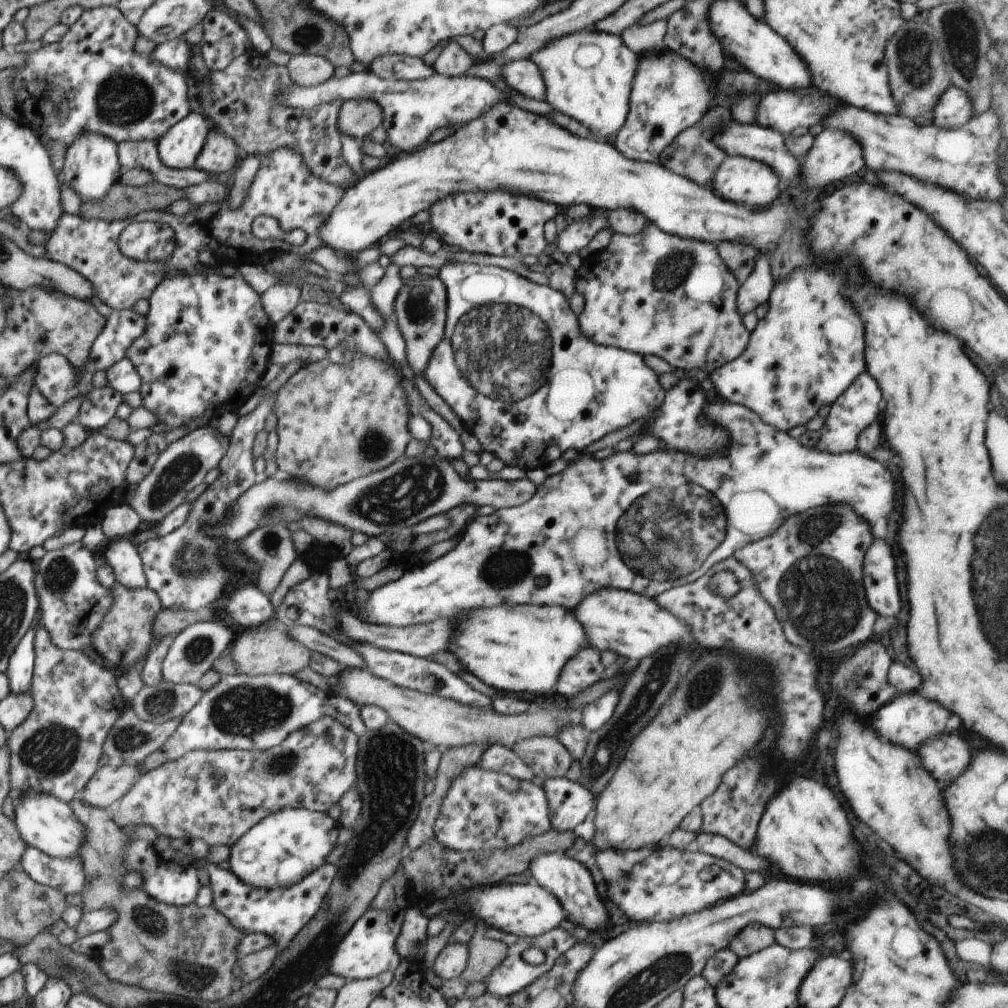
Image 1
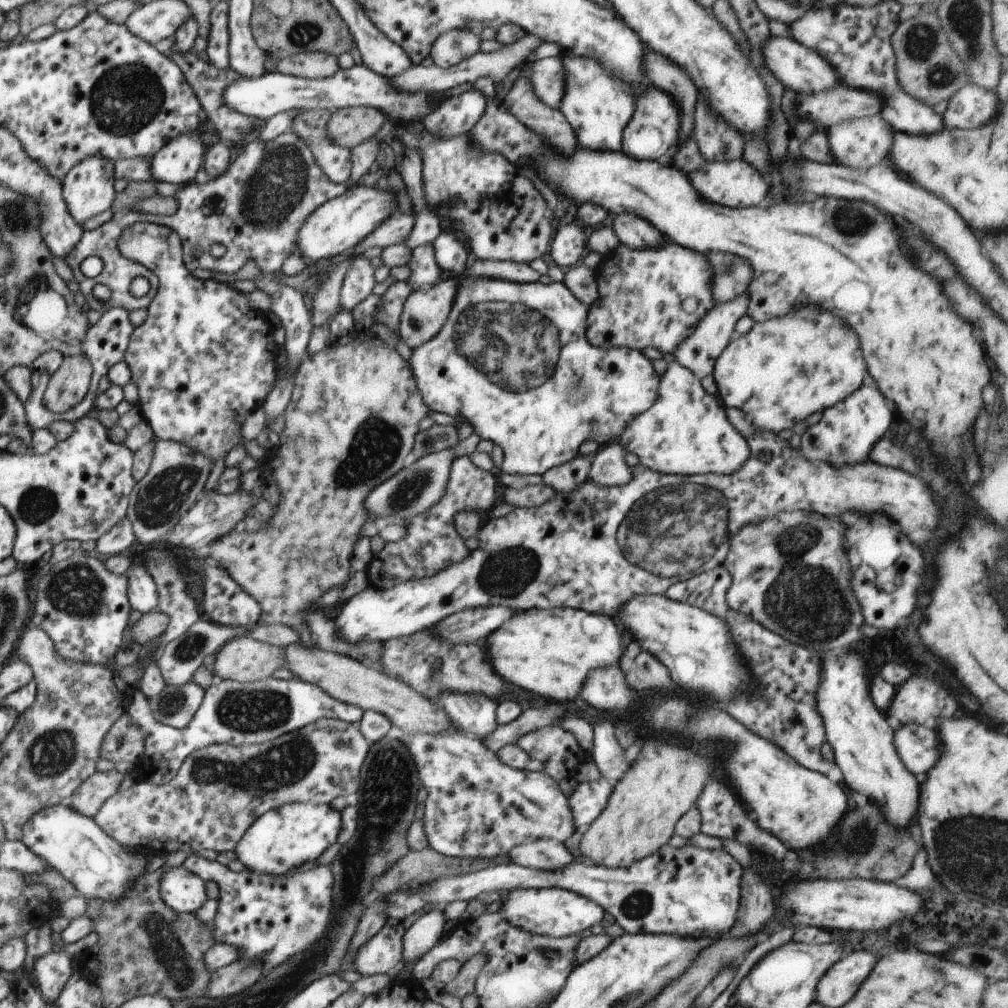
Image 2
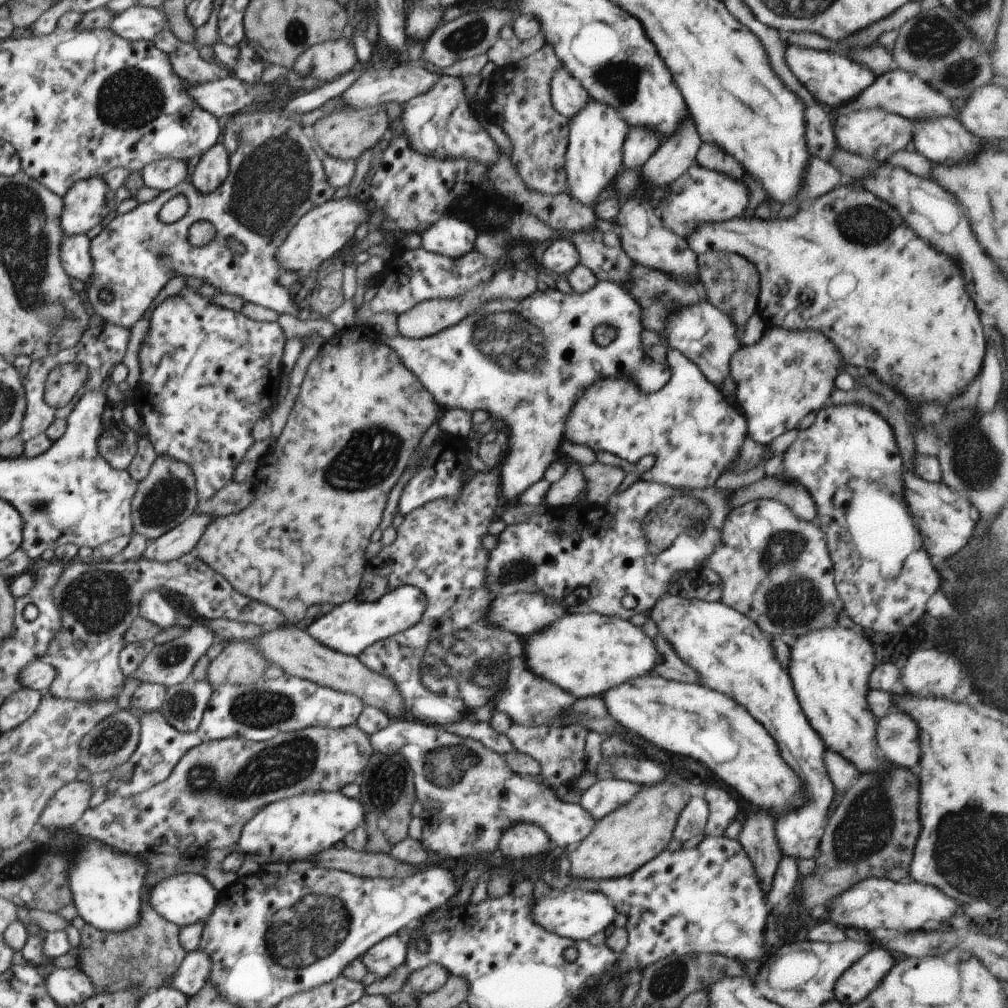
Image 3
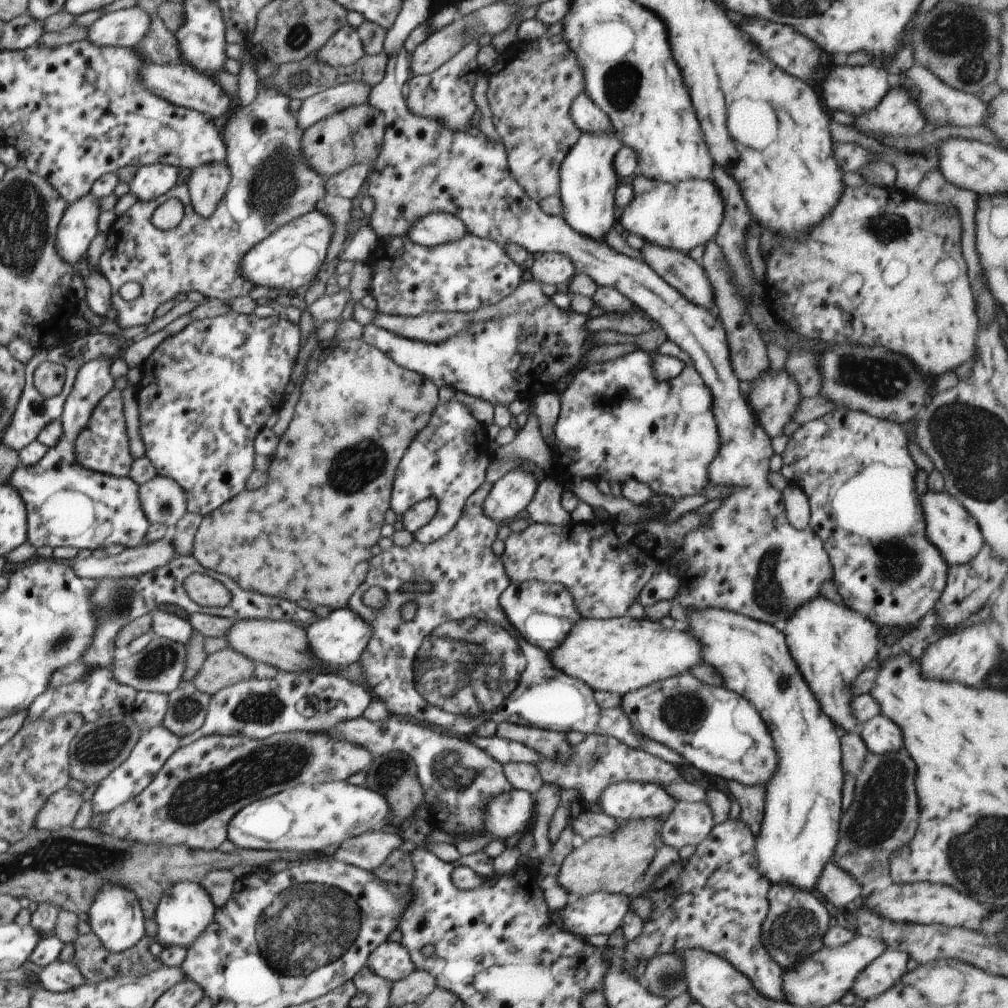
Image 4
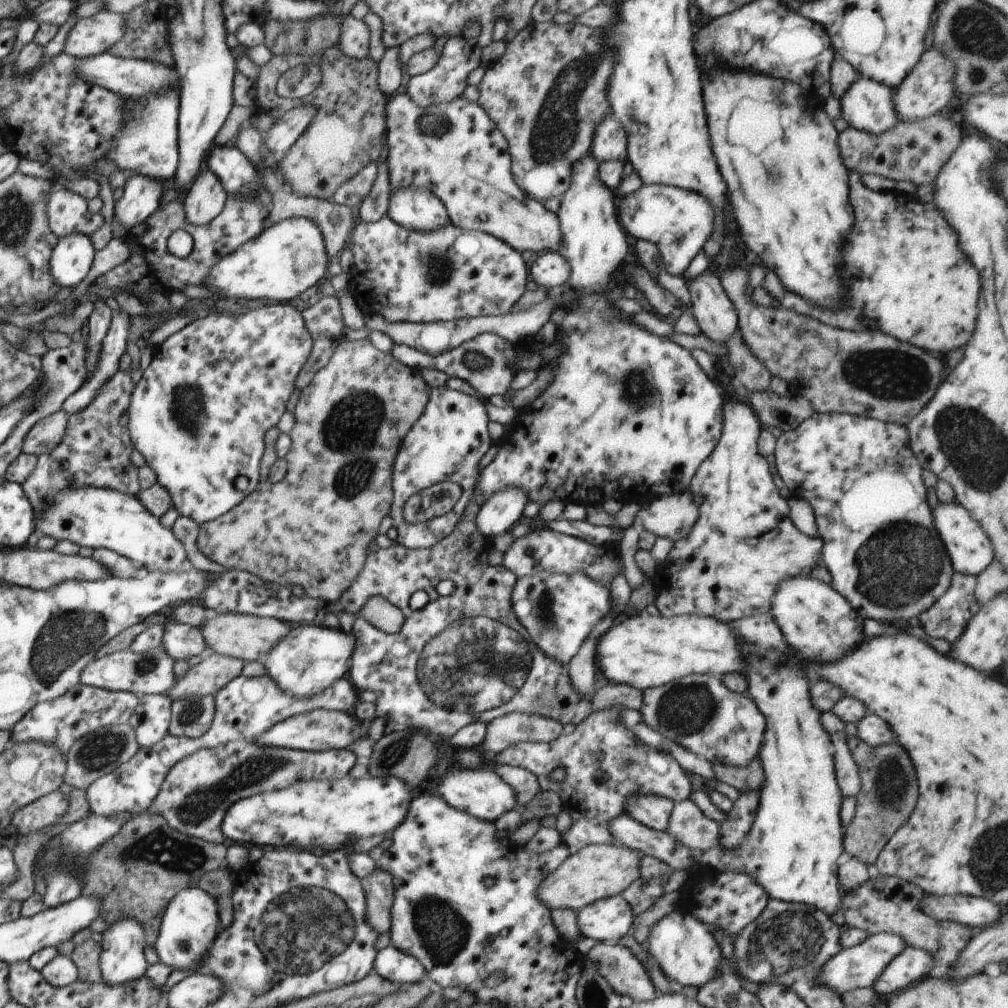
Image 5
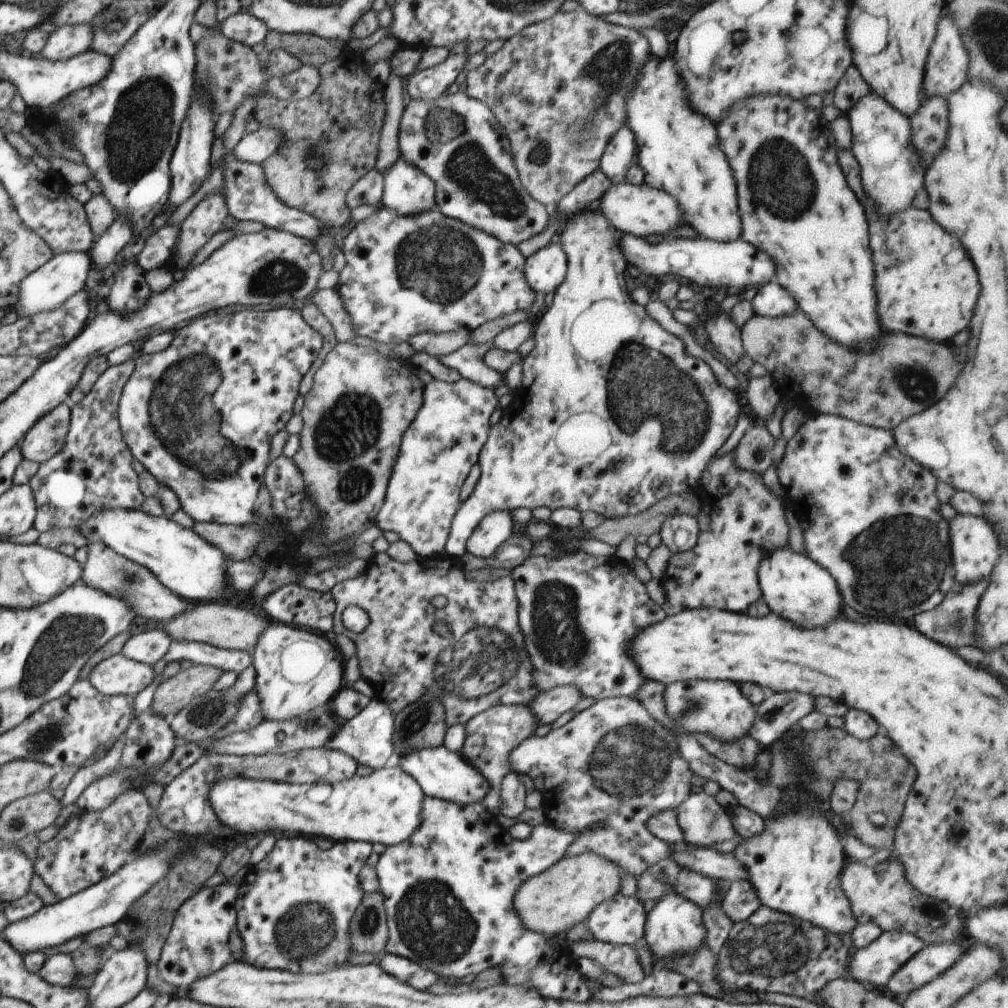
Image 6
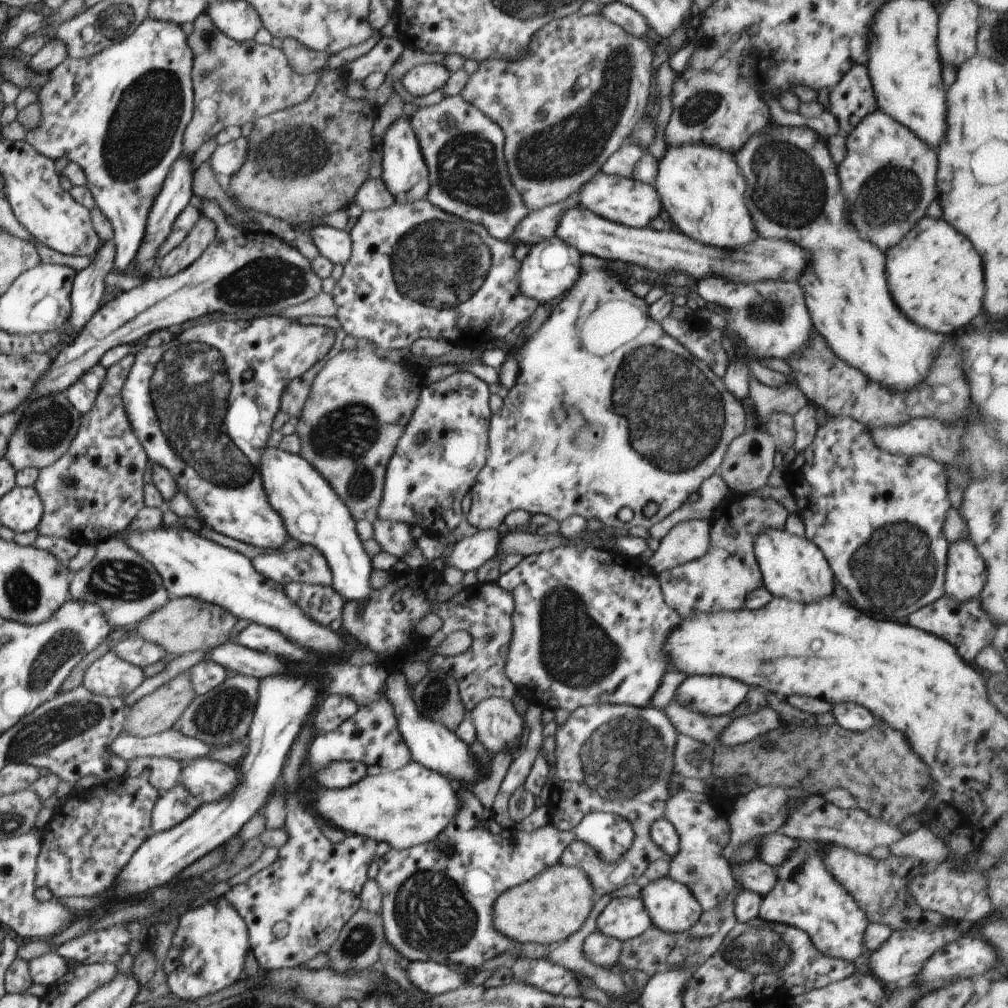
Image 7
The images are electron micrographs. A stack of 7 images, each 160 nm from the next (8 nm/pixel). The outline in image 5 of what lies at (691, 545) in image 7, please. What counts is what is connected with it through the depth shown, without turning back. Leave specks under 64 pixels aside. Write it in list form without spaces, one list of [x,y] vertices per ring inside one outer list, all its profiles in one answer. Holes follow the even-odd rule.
[[[692,493],[660,495],[650,500],[637,513],[632,524],[639,530],[650,530],[656,536],[677,541],[684,538],[699,517],[699,506],[692,501]]]

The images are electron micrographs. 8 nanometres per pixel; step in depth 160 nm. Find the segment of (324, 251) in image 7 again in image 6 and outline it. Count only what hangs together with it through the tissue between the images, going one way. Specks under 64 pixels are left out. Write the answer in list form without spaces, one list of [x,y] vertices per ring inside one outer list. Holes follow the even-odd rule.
[[[231,155],[223,164],[223,195],[230,216],[238,222],[258,221],[274,230],[288,231],[293,235],[306,237],[313,243],[323,235],[322,224],[317,218],[297,208],[289,207],[275,195],[272,187],[267,183],[263,165],[249,163]]]

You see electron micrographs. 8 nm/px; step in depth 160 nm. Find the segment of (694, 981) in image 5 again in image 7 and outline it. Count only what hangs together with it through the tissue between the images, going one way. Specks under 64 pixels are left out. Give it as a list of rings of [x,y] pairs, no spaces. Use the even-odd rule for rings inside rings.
[[[669,876],[646,882],[642,902],[649,912],[652,924],[667,933],[683,933],[700,920],[703,910],[689,888]]]

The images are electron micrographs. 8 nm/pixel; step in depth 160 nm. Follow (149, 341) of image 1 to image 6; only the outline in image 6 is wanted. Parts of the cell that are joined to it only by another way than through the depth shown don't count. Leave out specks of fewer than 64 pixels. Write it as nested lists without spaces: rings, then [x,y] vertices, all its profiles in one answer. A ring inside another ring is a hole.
[[[286,307],[273,310],[242,309],[235,313],[226,309],[218,309],[211,313],[192,319],[191,323],[180,329],[172,331],[173,340],[169,347],[157,354],[142,353],[135,359],[135,369],[128,382],[124,385],[118,409],[119,427],[121,428],[125,443],[136,460],[139,460],[146,471],[150,472],[156,480],[178,497],[181,509],[193,518],[195,522],[245,525],[246,522],[258,515],[254,510],[260,483],[265,476],[269,465],[270,442],[272,436],[286,426],[286,422],[293,415],[292,406],[299,395],[301,378],[313,366],[316,357],[323,357],[323,338],[319,331],[313,329],[302,316],[301,309],[293,310]]]

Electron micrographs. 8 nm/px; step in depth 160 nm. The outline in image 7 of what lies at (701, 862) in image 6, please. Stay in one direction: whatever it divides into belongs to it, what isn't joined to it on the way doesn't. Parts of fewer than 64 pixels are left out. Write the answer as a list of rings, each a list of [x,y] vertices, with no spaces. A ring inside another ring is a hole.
[[[749,860],[741,865],[732,865],[731,873],[735,880],[744,888],[763,897],[774,886],[776,876],[768,864],[762,860]]]

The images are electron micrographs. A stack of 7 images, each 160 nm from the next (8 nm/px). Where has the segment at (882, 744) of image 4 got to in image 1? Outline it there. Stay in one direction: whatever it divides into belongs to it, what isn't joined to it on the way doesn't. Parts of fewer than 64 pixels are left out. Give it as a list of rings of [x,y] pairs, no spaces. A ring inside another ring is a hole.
[[[942,734],[934,740],[928,740],[920,748],[920,758],[924,768],[938,782],[950,782],[968,768],[972,760],[972,750],[964,738],[954,734]]]

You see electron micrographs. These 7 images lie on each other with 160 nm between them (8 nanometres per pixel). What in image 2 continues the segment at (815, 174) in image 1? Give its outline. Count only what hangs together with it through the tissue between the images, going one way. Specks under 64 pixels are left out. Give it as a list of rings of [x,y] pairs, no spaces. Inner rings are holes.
[[[880,115],[848,120],[842,124],[834,124],[827,130],[828,144],[830,144],[830,152],[834,156],[834,163],[862,170],[888,161],[886,156],[890,152],[888,148],[893,145],[894,128]]]

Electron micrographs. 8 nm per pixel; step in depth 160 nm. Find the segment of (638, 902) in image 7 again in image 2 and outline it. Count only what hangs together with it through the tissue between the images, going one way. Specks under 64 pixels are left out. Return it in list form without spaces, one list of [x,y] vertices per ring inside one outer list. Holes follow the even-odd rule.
[[[559,888],[516,889],[510,891],[507,898],[501,903],[498,912],[513,927],[535,935],[546,935],[557,939],[586,933],[586,930],[602,920],[604,914],[603,908],[593,900]]]

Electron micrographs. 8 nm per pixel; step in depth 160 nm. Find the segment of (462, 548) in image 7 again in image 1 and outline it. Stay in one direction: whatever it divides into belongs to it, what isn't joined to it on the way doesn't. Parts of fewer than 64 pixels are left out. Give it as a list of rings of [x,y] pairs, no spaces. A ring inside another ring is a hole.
[[[451,261],[450,264],[440,269],[438,277],[442,279],[447,290],[447,319],[445,320],[444,336],[440,344],[433,350],[423,376],[436,391],[436,394],[439,394],[442,400],[456,412],[458,418],[464,424],[462,430],[477,436],[482,450],[487,450],[500,458],[505,466],[519,466],[526,471],[542,469],[547,467],[552,460],[560,458],[568,448],[575,448],[582,452],[587,446],[592,445],[596,440],[600,440],[606,434],[610,434],[610,432],[614,432],[618,428],[624,428],[624,426],[632,424],[635,420],[652,415],[663,403],[665,389],[659,383],[659,375],[644,363],[643,356],[636,354],[634,351],[604,346],[590,340],[580,330],[579,320],[570,308],[569,300],[549,284],[539,285],[524,278],[517,272],[492,265],[476,264],[472,261],[466,264]],[[518,356],[522,356],[522,358],[518,358]],[[552,364],[554,364],[554,368],[552,368]],[[548,370],[550,370],[550,384],[546,384]],[[542,384],[546,384],[546,388],[540,388]],[[534,390],[538,390],[538,392],[534,392]],[[520,398],[524,398],[524,400],[520,400]],[[506,402],[512,402],[512,404],[506,404]]]

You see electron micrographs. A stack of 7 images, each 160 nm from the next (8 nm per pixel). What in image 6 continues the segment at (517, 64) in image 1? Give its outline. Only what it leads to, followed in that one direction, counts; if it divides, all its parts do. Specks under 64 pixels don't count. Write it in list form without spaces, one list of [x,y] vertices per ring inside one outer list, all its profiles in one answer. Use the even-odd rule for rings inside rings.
[[[624,124],[609,140],[600,159],[599,169],[617,185],[626,181],[628,169],[636,163],[637,144],[632,129]]]

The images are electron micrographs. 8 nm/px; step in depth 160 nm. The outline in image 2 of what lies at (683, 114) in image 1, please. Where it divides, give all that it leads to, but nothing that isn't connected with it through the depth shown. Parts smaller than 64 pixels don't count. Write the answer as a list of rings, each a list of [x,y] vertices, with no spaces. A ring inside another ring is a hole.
[[[650,86],[646,92],[640,93],[640,96],[635,98],[634,114],[623,130],[621,150],[636,160],[658,160],[664,164],[668,162],[666,156],[668,150],[678,140],[678,128],[680,128],[680,112],[672,96]]]

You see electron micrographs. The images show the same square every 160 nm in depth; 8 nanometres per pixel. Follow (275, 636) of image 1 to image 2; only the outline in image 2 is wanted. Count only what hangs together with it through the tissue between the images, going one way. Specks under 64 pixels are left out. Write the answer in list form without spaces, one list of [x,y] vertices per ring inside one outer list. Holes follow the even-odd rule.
[[[250,636],[234,637],[216,652],[214,674],[223,679],[254,682],[286,666],[285,648]]]

